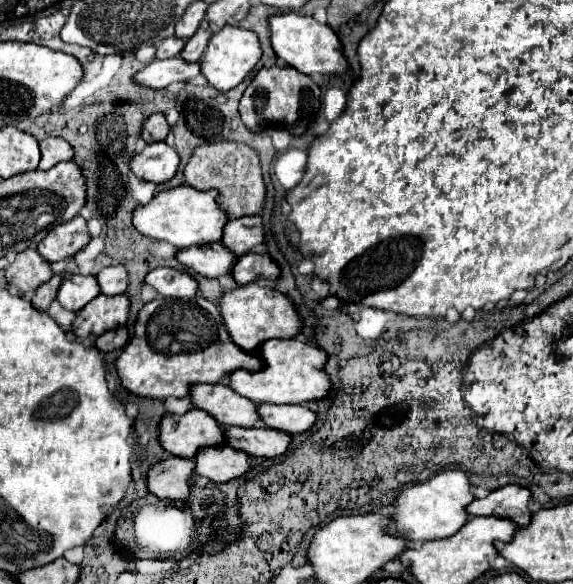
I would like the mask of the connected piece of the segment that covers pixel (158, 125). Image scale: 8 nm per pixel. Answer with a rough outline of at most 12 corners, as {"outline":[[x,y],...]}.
{"outline":[[151,114],[141,124],[147,144],[169,134],[165,114]]}

